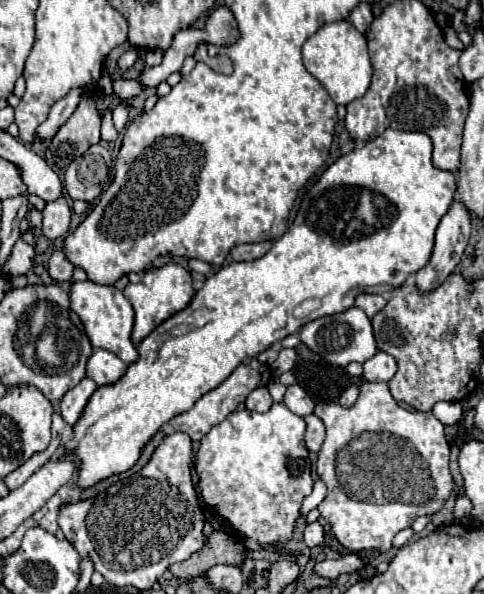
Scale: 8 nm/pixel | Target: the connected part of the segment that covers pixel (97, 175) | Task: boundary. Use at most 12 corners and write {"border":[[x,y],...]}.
{"border":[[96,144],[64,170],[72,200],[92,202],[110,180]]}

